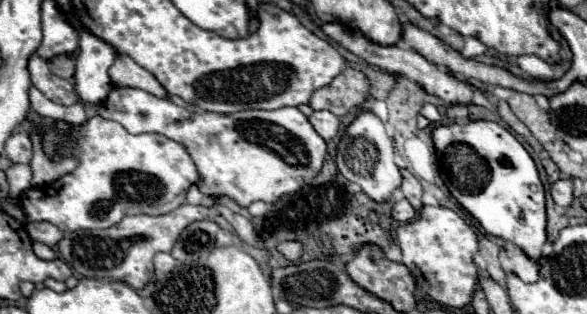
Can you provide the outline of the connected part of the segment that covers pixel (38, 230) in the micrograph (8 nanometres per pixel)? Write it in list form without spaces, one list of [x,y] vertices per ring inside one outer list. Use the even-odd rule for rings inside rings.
[[[48,221],[26,223],[26,227],[28,227],[28,235],[32,235],[32,241],[40,241],[50,247],[54,247],[64,237],[64,231],[60,231],[56,225],[52,225]]]

